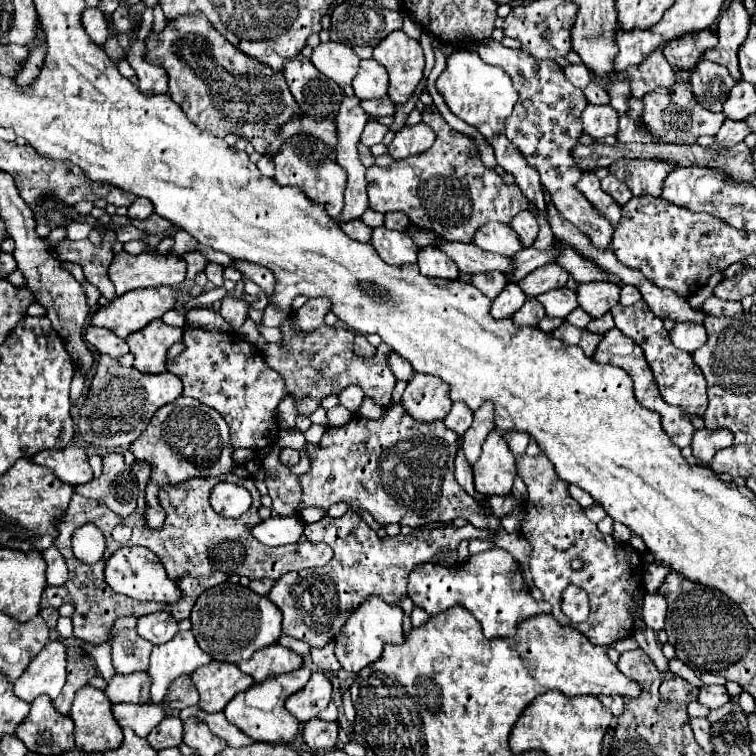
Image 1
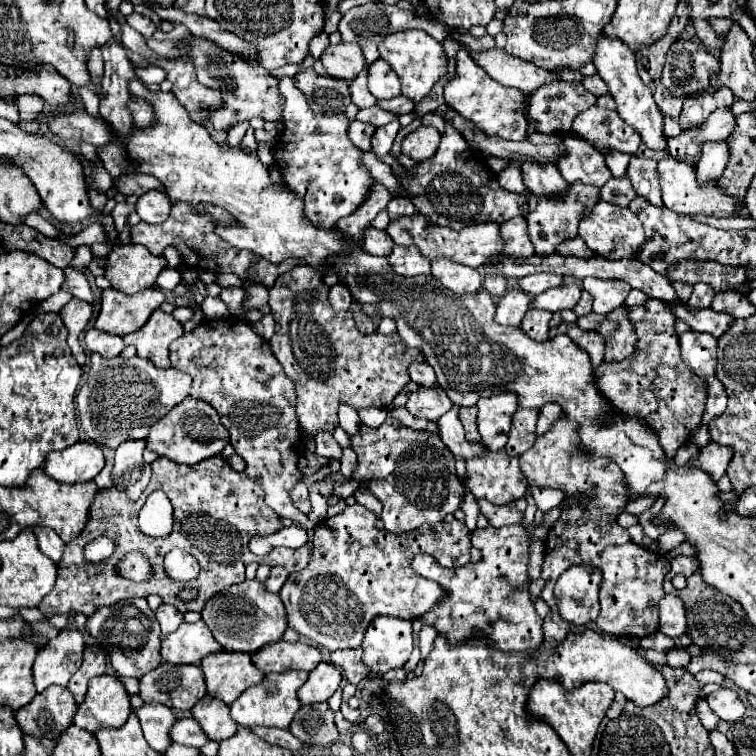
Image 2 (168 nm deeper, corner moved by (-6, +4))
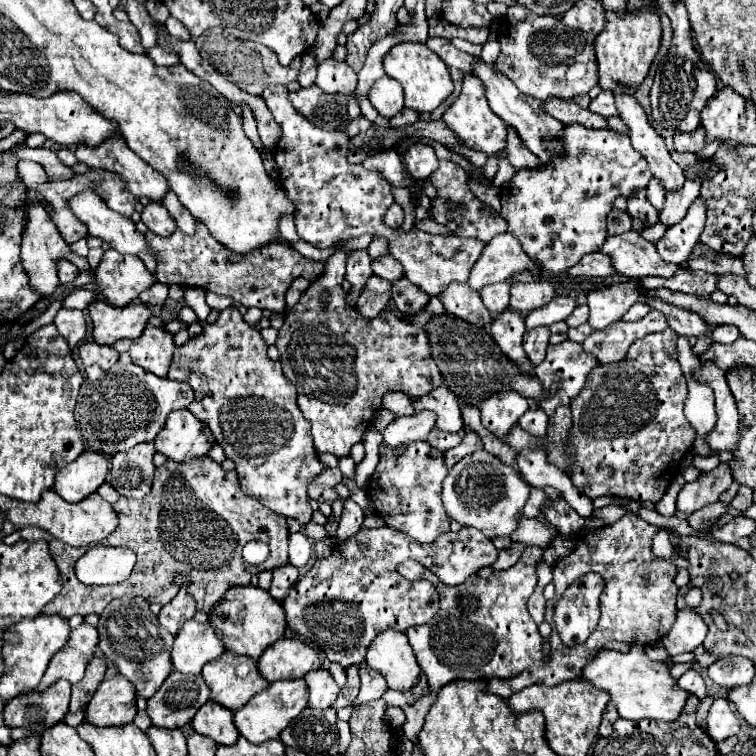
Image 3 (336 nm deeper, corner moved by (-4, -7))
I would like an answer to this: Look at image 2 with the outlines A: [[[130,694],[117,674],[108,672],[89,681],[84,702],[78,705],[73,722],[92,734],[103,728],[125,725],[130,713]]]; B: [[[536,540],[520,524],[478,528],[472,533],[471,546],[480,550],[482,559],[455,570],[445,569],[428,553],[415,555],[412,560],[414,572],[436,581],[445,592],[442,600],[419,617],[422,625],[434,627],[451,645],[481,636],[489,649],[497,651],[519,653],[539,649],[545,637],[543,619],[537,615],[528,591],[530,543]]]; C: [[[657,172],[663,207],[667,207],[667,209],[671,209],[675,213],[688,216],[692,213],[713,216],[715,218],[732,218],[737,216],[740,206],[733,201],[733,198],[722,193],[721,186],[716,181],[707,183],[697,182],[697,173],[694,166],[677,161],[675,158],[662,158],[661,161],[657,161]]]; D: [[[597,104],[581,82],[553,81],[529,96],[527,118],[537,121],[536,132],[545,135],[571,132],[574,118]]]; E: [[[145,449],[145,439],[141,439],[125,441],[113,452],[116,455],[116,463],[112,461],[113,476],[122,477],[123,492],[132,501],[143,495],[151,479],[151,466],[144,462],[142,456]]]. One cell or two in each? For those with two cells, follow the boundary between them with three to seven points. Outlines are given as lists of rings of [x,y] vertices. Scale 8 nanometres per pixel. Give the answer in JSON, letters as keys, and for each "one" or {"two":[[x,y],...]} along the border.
{"A":"one","B":"one","C":"one","D":"one","E":"one"}

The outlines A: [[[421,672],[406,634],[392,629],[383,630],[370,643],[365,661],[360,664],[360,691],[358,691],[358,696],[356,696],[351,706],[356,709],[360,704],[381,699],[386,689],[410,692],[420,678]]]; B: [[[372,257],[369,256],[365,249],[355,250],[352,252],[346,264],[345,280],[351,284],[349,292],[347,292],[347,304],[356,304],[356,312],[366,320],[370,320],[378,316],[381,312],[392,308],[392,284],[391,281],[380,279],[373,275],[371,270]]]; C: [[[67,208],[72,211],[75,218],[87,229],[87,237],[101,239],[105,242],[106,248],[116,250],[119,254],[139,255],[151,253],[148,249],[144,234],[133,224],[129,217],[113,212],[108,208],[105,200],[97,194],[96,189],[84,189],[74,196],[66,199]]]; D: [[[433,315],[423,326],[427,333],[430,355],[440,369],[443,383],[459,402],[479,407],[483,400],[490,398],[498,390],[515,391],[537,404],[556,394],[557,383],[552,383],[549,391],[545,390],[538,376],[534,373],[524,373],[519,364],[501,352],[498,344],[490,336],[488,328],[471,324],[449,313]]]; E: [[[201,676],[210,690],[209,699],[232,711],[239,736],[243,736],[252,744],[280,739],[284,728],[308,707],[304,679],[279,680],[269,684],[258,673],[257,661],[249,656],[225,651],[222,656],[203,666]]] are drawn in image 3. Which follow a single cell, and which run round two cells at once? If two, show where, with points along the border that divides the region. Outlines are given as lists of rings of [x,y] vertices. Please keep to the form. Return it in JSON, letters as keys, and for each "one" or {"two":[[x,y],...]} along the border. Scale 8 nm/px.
{"A":{"two":[[365,661],[367,665],[379,673],[387,688]]},"B":{"two":[[373,275],[366,281],[356,303]]},"C":"one","D":"one","E":{"two":[[269,685],[251,698],[233,713]]}}

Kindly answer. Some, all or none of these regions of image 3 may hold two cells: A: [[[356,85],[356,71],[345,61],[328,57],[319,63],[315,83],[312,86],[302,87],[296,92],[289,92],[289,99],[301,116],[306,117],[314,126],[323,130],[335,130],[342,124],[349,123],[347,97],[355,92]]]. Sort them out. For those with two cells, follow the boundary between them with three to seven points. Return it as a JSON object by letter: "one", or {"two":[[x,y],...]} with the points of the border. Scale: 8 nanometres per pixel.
{"A":{"two":[[314,83],[328,93],[341,93],[347,96]]}}

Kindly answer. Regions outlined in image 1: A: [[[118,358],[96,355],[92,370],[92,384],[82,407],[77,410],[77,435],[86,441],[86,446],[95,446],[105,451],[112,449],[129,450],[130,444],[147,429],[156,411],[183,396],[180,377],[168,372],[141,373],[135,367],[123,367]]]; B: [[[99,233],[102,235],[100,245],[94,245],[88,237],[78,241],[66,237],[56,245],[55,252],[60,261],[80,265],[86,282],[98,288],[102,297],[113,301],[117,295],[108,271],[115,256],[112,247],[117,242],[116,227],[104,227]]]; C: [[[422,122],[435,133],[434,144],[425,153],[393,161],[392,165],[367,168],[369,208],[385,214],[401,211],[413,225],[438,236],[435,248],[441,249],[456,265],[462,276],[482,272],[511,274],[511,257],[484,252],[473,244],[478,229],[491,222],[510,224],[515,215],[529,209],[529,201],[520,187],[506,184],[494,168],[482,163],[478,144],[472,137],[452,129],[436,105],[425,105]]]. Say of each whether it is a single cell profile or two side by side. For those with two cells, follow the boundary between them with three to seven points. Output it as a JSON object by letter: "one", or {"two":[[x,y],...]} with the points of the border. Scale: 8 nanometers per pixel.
{"A":"one","B":"one","C":{"two":[[438,237],[443,236],[450,240],[472,243]]}}

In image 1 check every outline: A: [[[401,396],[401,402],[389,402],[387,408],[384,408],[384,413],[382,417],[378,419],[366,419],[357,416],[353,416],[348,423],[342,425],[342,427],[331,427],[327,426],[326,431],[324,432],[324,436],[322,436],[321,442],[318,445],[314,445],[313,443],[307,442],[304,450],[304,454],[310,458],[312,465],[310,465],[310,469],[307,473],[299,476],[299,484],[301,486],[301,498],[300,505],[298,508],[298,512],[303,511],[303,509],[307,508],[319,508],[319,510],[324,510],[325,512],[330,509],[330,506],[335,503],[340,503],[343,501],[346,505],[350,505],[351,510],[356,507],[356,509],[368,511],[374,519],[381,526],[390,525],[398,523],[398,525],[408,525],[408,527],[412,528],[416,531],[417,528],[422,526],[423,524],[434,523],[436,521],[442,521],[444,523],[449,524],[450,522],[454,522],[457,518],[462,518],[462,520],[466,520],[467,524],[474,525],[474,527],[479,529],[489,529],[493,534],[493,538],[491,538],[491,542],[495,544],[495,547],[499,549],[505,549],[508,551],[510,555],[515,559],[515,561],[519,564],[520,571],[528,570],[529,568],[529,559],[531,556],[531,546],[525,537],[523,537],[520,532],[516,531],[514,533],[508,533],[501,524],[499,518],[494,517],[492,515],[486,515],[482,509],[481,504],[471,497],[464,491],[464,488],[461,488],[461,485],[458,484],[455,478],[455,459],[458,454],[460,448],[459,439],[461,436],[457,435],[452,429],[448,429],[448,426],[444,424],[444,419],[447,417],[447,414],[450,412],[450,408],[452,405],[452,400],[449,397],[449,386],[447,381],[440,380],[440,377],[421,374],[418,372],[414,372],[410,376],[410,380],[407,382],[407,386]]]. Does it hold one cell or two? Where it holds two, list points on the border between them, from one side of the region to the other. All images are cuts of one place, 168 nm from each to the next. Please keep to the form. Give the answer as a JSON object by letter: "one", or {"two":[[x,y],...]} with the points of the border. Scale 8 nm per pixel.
{"A":{"two":[[401,402],[400,404],[403,408],[416,420],[421,422],[442,420]]}}

